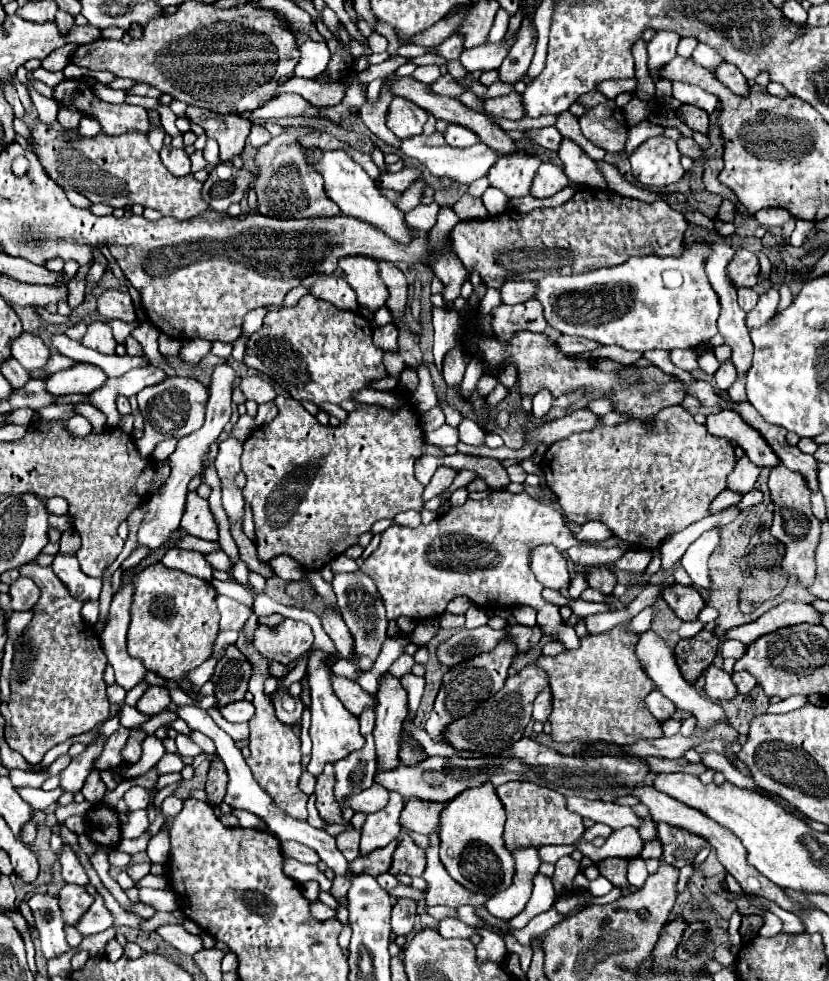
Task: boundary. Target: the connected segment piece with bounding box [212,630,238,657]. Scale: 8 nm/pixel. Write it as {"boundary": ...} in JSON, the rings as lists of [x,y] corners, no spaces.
{"boundary":[[[233,630],[222,631],[219,633],[214,645],[213,645],[213,656],[216,656],[223,648],[229,644],[234,644],[237,641],[238,632]]]}

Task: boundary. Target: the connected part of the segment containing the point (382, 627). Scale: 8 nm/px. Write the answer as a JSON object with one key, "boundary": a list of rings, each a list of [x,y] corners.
{"boundary":[[[361,570],[357,572],[349,572],[349,574],[335,574],[333,578],[333,592],[337,596],[337,606],[341,610],[341,616],[349,628],[349,632],[353,634],[355,638],[355,646],[353,646],[353,658],[351,662],[355,664],[357,672],[363,672],[357,664],[357,660],[361,656],[367,656],[369,660],[377,660],[379,652],[381,652],[381,646],[387,638],[387,616],[385,616],[385,606],[383,606],[383,600],[381,600],[381,594],[377,592],[377,586],[375,582],[371,580],[371,576],[363,574]]]}

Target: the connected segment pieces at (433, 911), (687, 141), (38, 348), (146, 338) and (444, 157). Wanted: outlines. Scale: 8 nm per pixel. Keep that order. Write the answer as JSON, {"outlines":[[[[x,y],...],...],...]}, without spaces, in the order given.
{"outlines":[[[[431,906],[427,908],[427,914],[431,914],[435,920],[443,920],[447,916],[457,918],[457,910],[453,910],[453,908],[447,906]]],[[[681,136],[681,140],[677,140],[677,146],[679,146],[679,152],[681,152],[681,154],[687,154],[687,156],[691,156],[693,160],[701,158],[701,148],[697,146],[697,142],[695,142],[693,138]]],[[[23,332],[21,336],[11,340],[11,356],[25,370],[33,370],[33,368],[41,368],[41,364],[45,364],[45,360],[49,358],[49,348],[41,342],[39,336]]],[[[149,320],[144,322],[145,323],[140,324],[136,329],[134,329],[130,335],[141,344],[143,350],[146,351],[146,357],[151,364],[163,369],[166,377],[177,376],[175,370],[165,362],[159,352],[159,329],[155,325],[151,324],[151,322],[149,324]]],[[[435,132],[433,136],[413,136],[413,140],[407,140],[407,152],[405,152],[405,142],[401,140],[401,152],[409,158],[419,160],[423,166],[427,166],[427,170],[433,176],[453,176],[453,180],[457,180],[457,184],[471,184],[483,176],[487,176],[489,168],[497,162],[497,154],[491,148],[485,148],[485,144],[477,142],[473,148],[449,148],[443,140],[441,132]]]]}

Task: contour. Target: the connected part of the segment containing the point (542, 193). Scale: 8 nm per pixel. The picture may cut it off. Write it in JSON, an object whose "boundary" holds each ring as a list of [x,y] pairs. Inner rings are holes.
{"boundary":[[[545,162],[545,164],[539,166],[539,170],[535,174],[535,180],[533,180],[533,186],[531,186],[531,196],[549,198],[549,196],[557,194],[559,190],[563,190],[567,186],[581,186],[581,184],[569,180],[567,174],[563,172],[563,168],[555,166],[551,162]]]}

